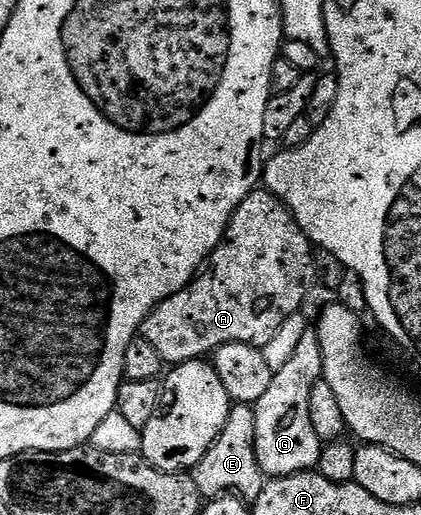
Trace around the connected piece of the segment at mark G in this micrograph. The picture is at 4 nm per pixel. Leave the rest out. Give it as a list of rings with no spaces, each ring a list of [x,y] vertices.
[[[307,331],[296,347],[296,355],[275,369],[272,384],[257,403],[252,406],[256,415],[256,459],[267,478],[287,477],[304,473],[317,466],[322,454],[323,441],[312,427],[312,415],[308,415],[308,399],[312,387],[322,380],[322,352],[317,332]]]

